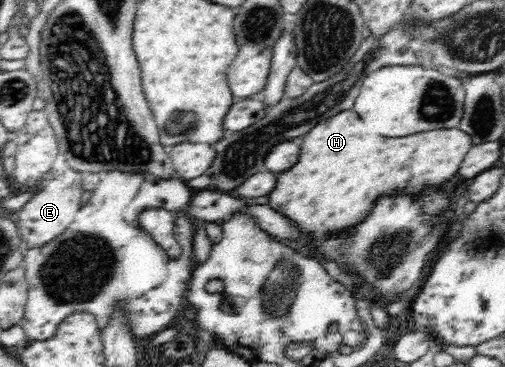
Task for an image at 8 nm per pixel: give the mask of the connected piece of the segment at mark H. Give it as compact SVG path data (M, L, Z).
M344 110L320 122L302 138L300 160L288 172L276 174L278 187L269 195L267 204L298 221L300 229L312 234L312 237L319 237L328 231L344 229L344 226L350 226L352 222L364 218L374 198L380 194L408 188L409 194L416 196L426 186L442 186L448 190L448 182L458 174L466 154L473 146L471 135L459 127L424 130L404 138L388 138L368 118L360 118L360 114L354 110Z

